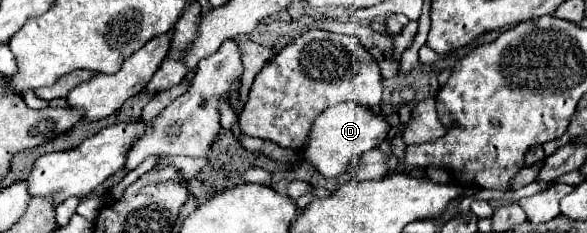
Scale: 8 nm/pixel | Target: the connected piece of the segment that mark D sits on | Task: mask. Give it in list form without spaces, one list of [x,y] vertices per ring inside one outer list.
[[[343,103],[339,107],[327,109],[323,115],[319,115],[319,119],[315,119],[309,145],[305,147],[305,157],[321,175],[339,177],[347,173],[363,153],[375,149],[387,133],[389,133],[387,117],[353,103]]]

